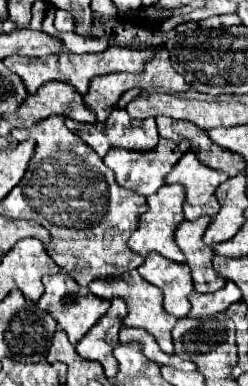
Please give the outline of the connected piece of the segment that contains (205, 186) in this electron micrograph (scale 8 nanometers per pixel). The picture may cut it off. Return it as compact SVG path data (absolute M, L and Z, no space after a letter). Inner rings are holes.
M187 151L165 177L165 183L179 183L185 187L183 213L185 219L193 221L201 215L217 215L219 203L213 195L215 185L223 183L227 177L219 175L219 171L211 171L203 163L199 163L193 151Z

